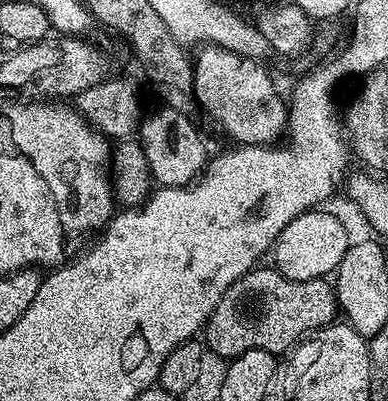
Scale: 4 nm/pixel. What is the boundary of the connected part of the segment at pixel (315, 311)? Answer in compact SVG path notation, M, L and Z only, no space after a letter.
M257 267L239 277L218 299L218 307L202 330L202 341L208 351L225 359L251 349L284 355L305 335L333 324L332 316L337 313L336 290L327 280L288 281L275 268Z

